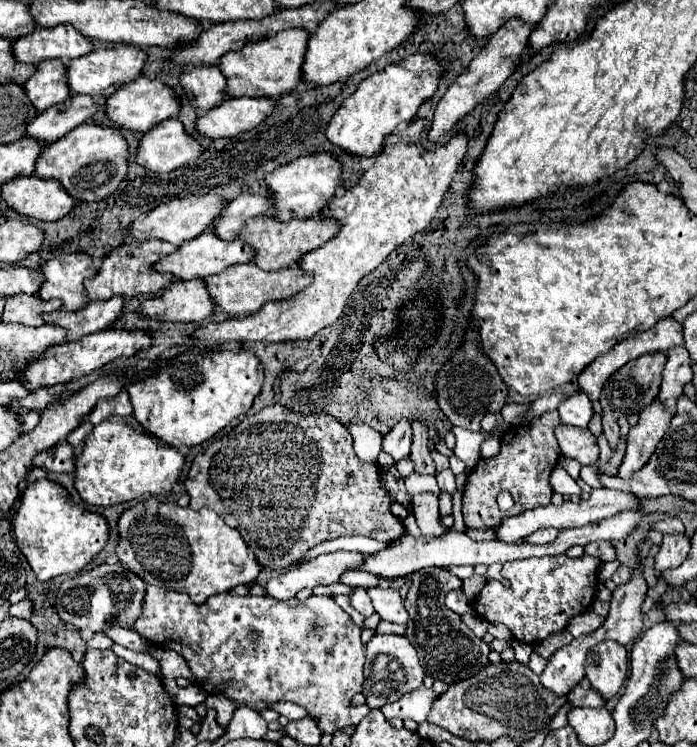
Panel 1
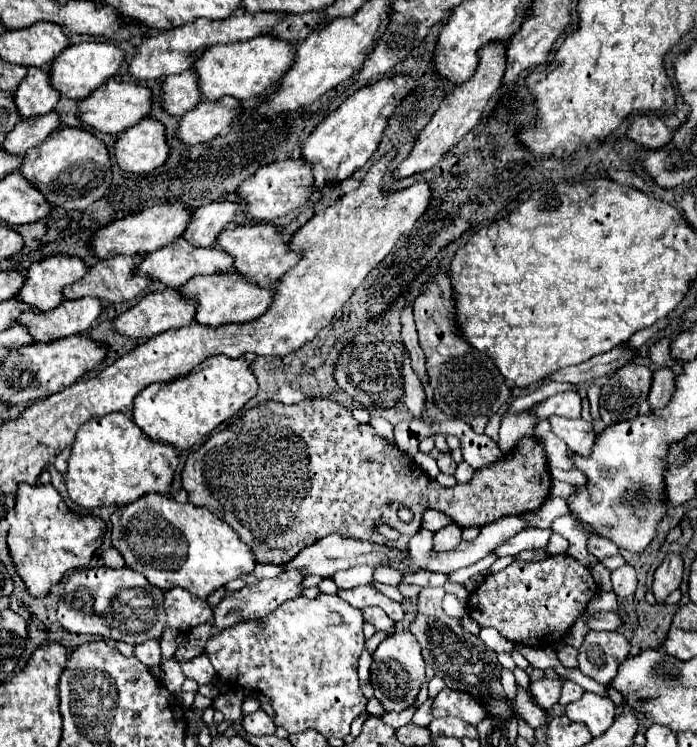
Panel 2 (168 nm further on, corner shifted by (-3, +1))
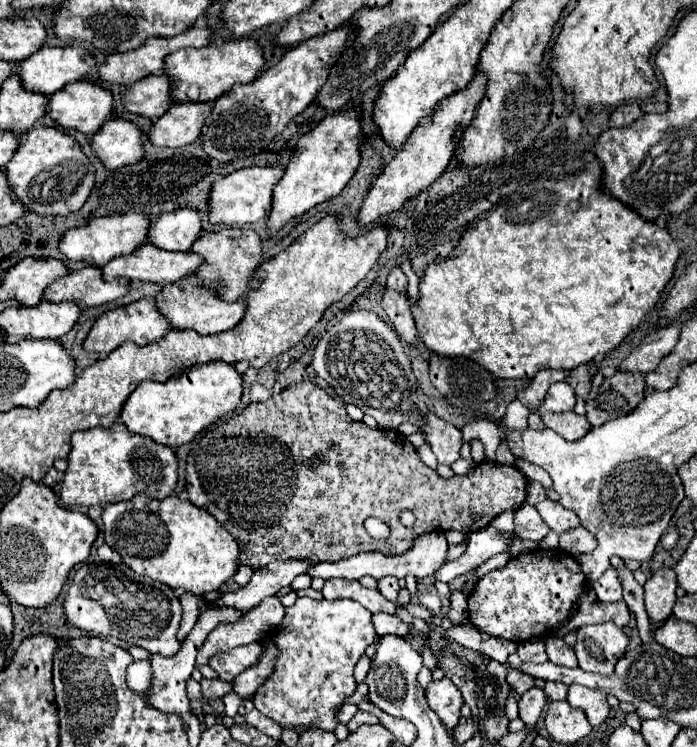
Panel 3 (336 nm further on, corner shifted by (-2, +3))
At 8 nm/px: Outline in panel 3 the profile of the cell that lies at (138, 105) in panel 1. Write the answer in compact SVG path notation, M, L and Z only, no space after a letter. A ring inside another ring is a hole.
M72 82L50 96L50 116L64 128L96 134L104 122L116 116L110 90L88 82Z

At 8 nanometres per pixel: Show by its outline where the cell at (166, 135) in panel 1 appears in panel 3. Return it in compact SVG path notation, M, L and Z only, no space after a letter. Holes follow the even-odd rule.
M108 120L92 140L94 152L108 170L138 164L144 158L142 128L130 120Z

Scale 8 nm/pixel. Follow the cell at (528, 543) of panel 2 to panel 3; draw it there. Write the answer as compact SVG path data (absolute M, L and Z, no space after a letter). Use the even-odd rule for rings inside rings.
M492 526L482 528L478 532L472 532L466 552L458 560L452 560L452 562L444 564L444 568L440 568L440 572L436 572L434 578L442 580L442 582L450 582L450 580L454 580L462 574L468 574L470 570L478 568L480 564L484 564L492 556L508 550L510 542L512 542L512 538L504 538Z

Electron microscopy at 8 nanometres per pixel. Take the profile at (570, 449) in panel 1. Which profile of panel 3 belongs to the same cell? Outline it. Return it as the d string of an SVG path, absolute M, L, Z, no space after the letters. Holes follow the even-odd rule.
M548 412L548 414L542 416L542 422L546 424L546 428L558 432L568 442L580 440L592 428L588 418L580 416L576 412L560 412L560 414L550 414Z

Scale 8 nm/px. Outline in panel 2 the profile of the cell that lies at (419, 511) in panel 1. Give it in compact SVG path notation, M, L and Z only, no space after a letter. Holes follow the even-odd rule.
M451 526L439 530L439 532L435 534L435 548L441 550L441 552L455 548L455 546L461 542L461 536L451 536L451 534L453 534L453 532L451 532Z

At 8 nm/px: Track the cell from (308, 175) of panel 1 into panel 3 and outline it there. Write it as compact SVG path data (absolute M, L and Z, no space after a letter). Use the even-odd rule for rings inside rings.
M252 166L236 170L224 178L218 178L216 184L212 184L210 192L210 208L212 208L210 222L212 224L224 222L226 226L244 226L268 218L272 212L272 192L280 176L284 176L282 166Z

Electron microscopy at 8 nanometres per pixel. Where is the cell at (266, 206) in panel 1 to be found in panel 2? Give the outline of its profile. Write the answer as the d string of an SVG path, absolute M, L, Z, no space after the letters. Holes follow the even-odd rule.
M213 202L195 208L183 232L183 238L191 246L215 246L217 234L229 222L233 222L233 214L237 212L237 208L239 206L233 202Z

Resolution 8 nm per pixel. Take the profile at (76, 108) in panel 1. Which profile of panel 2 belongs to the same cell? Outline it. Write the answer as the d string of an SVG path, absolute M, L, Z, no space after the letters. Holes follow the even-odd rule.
M49 112L45 116L35 116L29 120L21 120L5 136L1 150L15 154L15 156L23 156L29 148L45 142L47 136L57 128L59 128L59 114L57 112Z

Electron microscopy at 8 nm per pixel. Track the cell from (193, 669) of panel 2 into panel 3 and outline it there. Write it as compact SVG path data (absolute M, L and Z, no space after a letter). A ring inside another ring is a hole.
M272 596L260 602L250 612L246 612L244 620L238 620L236 624L220 624L220 628L216 628L216 632L212 632L212 636L208 636L208 640L200 648L196 666L200 668L208 664L208 660L216 652L224 652L240 644L262 640L276 628L276 624L280 624L282 616L284 616L284 606L280 598Z

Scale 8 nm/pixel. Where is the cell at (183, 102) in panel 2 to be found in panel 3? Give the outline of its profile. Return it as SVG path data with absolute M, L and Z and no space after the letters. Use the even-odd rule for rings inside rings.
M166 74L148 76L124 90L126 110L158 120L176 102L172 98L172 80Z

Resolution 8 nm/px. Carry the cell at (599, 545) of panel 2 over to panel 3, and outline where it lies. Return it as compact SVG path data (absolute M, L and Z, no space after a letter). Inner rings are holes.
M576 528L560 534L560 548L572 556L592 552L598 546L598 540L584 528Z

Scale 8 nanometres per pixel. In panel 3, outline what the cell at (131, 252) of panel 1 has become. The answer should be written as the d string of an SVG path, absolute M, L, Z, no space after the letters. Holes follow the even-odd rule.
M86 266L82 270L70 272L46 288L46 300L50 302L74 302L78 306L100 306L118 300L128 292L130 282L126 278L116 278L112 282L104 280L102 268Z

